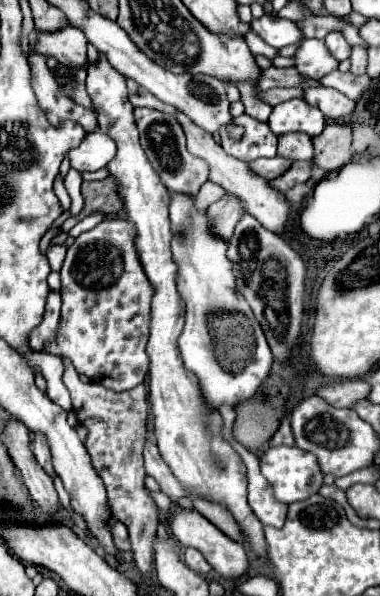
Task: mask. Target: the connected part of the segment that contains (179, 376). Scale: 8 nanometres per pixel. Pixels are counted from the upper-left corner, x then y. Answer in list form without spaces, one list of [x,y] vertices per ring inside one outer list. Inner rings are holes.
[[[98,58],[96,64],[88,66],[86,90],[92,100],[92,106],[98,114],[98,128],[108,134],[116,146],[118,154],[108,164],[110,176],[118,186],[118,196],[124,204],[124,212],[128,220],[136,228],[134,246],[144,268],[144,274],[150,278],[154,286],[152,296],[152,312],[150,312],[150,340],[146,346],[146,354],[150,358],[150,412],[154,424],[154,436],[158,442],[158,450],[166,464],[170,466],[172,474],[180,480],[180,484],[196,492],[198,496],[216,500],[224,504],[234,518],[238,520],[242,534],[252,544],[254,552],[262,558],[266,556],[266,542],[262,524],[254,518],[246,502],[246,466],[242,458],[232,450],[228,442],[222,440],[220,428],[222,418],[220,414],[206,414],[202,410],[202,396],[198,394],[198,380],[182,366],[182,358],[178,354],[178,338],[184,330],[186,318],[186,304],[176,288],[178,284],[178,264],[172,258],[170,242],[174,238],[168,206],[170,206],[170,190],[162,184],[158,172],[148,162],[140,142],[138,142],[138,128],[134,122],[132,106],[128,104],[128,90],[126,78],[114,70],[106,58]],[[206,422],[210,422],[210,430],[206,430]],[[214,458],[224,464],[222,470],[214,466]]]

